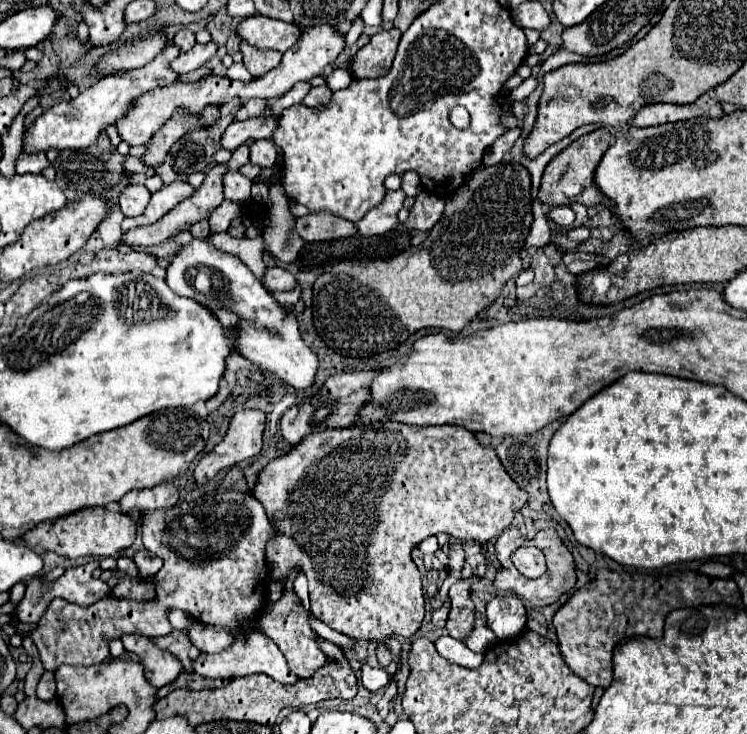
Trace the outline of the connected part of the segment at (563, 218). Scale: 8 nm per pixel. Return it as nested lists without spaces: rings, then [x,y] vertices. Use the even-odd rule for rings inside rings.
[[[557,206],[547,212],[547,216],[559,226],[571,226],[575,220],[575,212],[569,206]]]

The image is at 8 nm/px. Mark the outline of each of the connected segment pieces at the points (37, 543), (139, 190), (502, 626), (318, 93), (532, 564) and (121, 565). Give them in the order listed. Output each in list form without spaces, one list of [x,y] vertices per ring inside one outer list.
[[[85,508],[71,516],[63,516],[59,520],[41,522],[29,534],[25,534],[25,544],[29,548],[41,548],[55,552],[65,558],[81,558],[81,556],[115,556],[119,550],[125,550],[135,540],[135,520],[123,512],[111,512],[107,508]]]
[[[127,184],[119,194],[119,206],[125,216],[139,216],[143,214],[145,206],[149,204],[149,190],[143,184]]]
[[[515,594],[495,596],[487,602],[487,626],[497,638],[513,638],[525,628],[525,622],[525,606]]]
[[[317,86],[317,88],[311,88],[311,92],[303,98],[303,104],[309,106],[309,108],[315,108],[315,106],[323,106],[331,100],[331,88],[329,86]]]
[[[523,546],[511,556],[515,568],[527,578],[539,578],[545,572],[545,556],[535,546]]]
[[[117,558],[117,570],[127,576],[137,576],[137,566],[131,558]]]

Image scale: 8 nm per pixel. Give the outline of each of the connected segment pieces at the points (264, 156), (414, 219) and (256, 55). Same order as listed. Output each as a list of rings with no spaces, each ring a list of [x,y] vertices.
[[[255,140],[251,146],[251,162],[269,168],[277,162],[277,146],[273,140]]]
[[[423,190],[421,194],[417,194],[415,206],[411,208],[411,216],[405,222],[405,226],[411,228],[411,230],[429,230],[429,228],[433,228],[435,222],[443,214],[443,204],[445,204],[443,198]]]
[[[241,42],[241,54],[243,54],[243,64],[253,78],[259,78],[271,68],[275,68],[283,56],[277,50],[261,50],[255,46],[247,46],[247,42]]]

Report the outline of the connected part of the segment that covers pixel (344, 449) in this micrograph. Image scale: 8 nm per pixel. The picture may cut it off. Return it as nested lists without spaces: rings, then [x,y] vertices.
[[[377,422],[367,426],[349,426],[343,430],[325,430],[319,434],[305,436],[297,446],[293,446],[285,456],[271,460],[257,476],[257,482],[253,486],[253,496],[263,504],[265,512],[269,514],[269,520],[273,522],[273,528],[277,530],[277,536],[273,536],[267,544],[267,564],[271,570],[271,578],[289,578],[291,572],[305,572],[309,580],[309,596],[311,596],[311,614],[315,614],[319,620],[323,620],[333,630],[355,636],[355,638],[367,638],[377,640],[377,658],[381,666],[387,666],[391,662],[389,650],[381,644],[383,638],[391,634],[399,634],[403,638],[411,638],[425,616],[425,600],[421,590],[421,574],[417,566],[411,560],[411,550],[427,536],[431,534],[449,534],[457,540],[475,540],[475,542],[489,542],[501,536],[501,532],[513,522],[515,512],[527,502],[527,494],[519,490],[517,484],[511,482],[509,474],[501,466],[495,450],[491,446],[483,446],[477,442],[475,434],[461,426],[407,426],[399,422]]]

